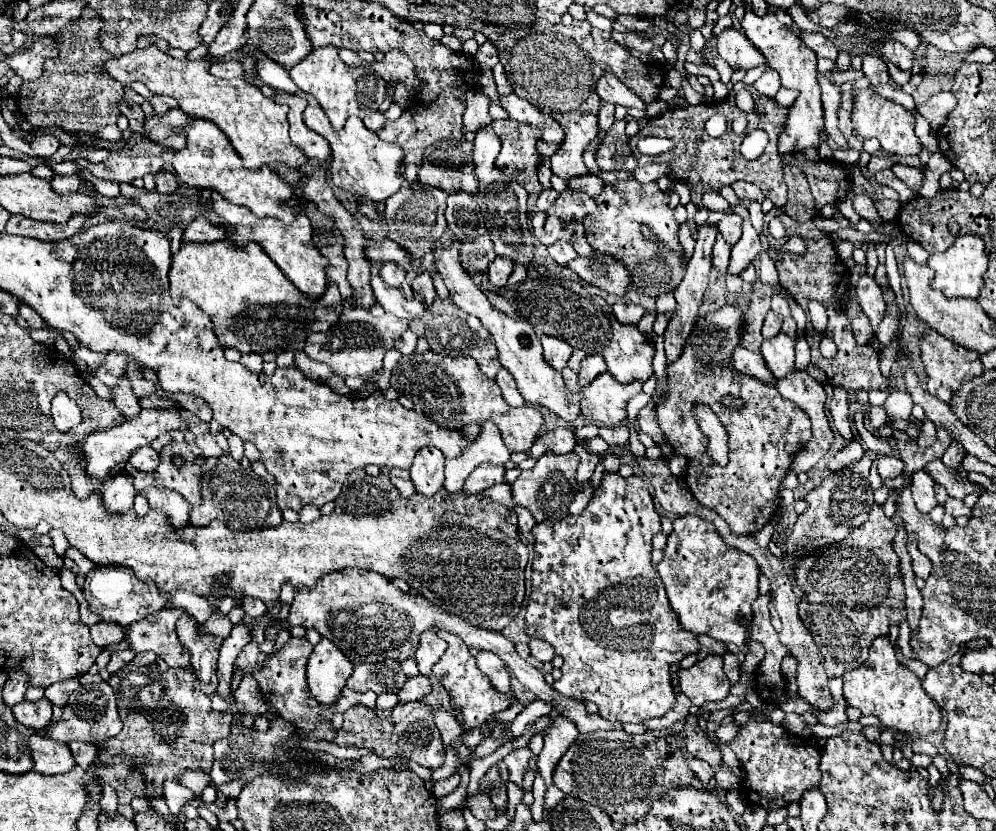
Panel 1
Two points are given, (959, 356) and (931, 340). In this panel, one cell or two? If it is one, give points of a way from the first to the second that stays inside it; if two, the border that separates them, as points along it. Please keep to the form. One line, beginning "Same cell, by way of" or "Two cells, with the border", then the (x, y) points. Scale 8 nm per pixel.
Same cell, by way of (947, 350)

